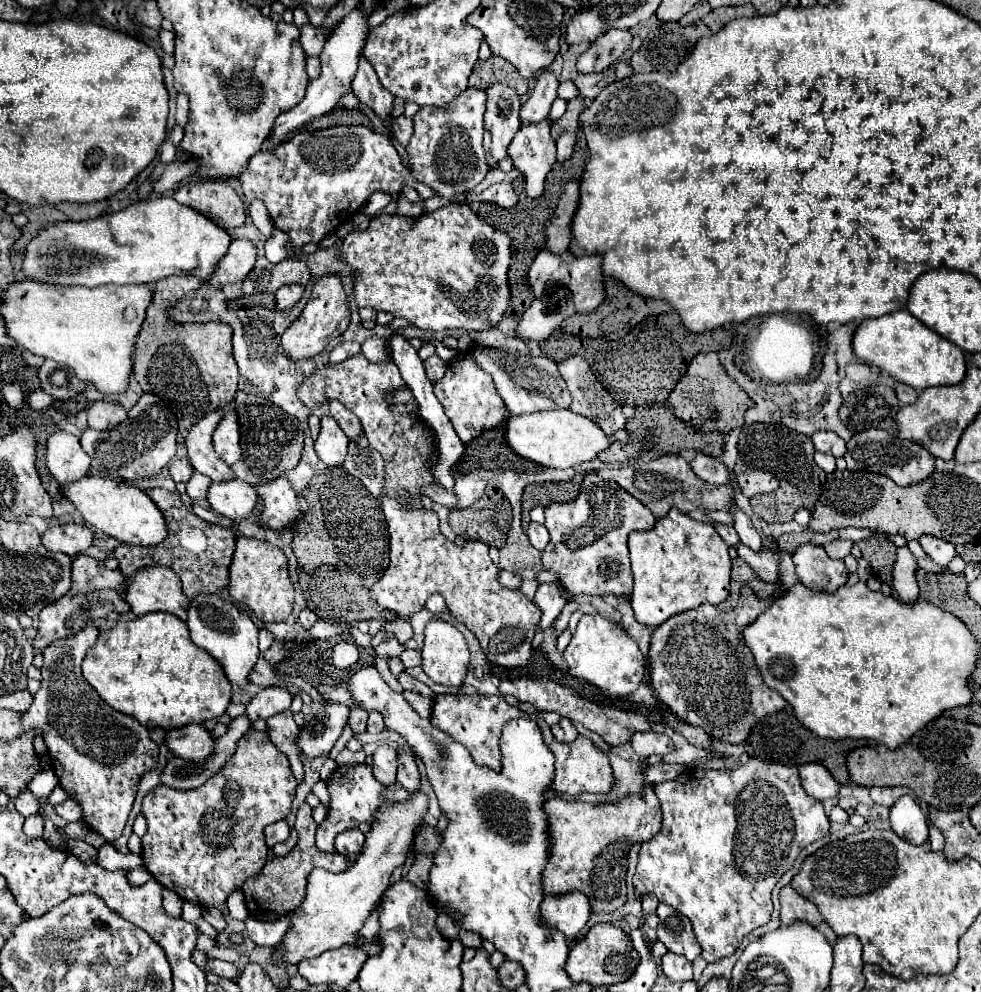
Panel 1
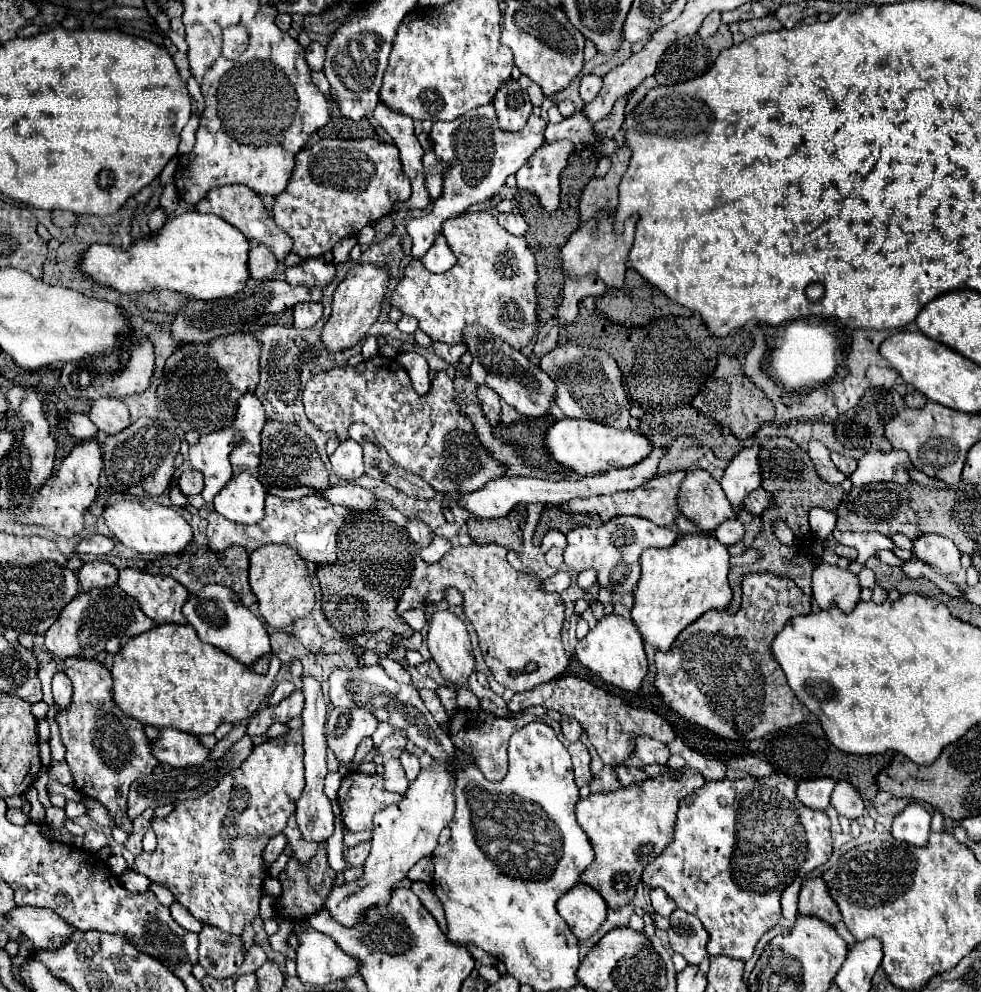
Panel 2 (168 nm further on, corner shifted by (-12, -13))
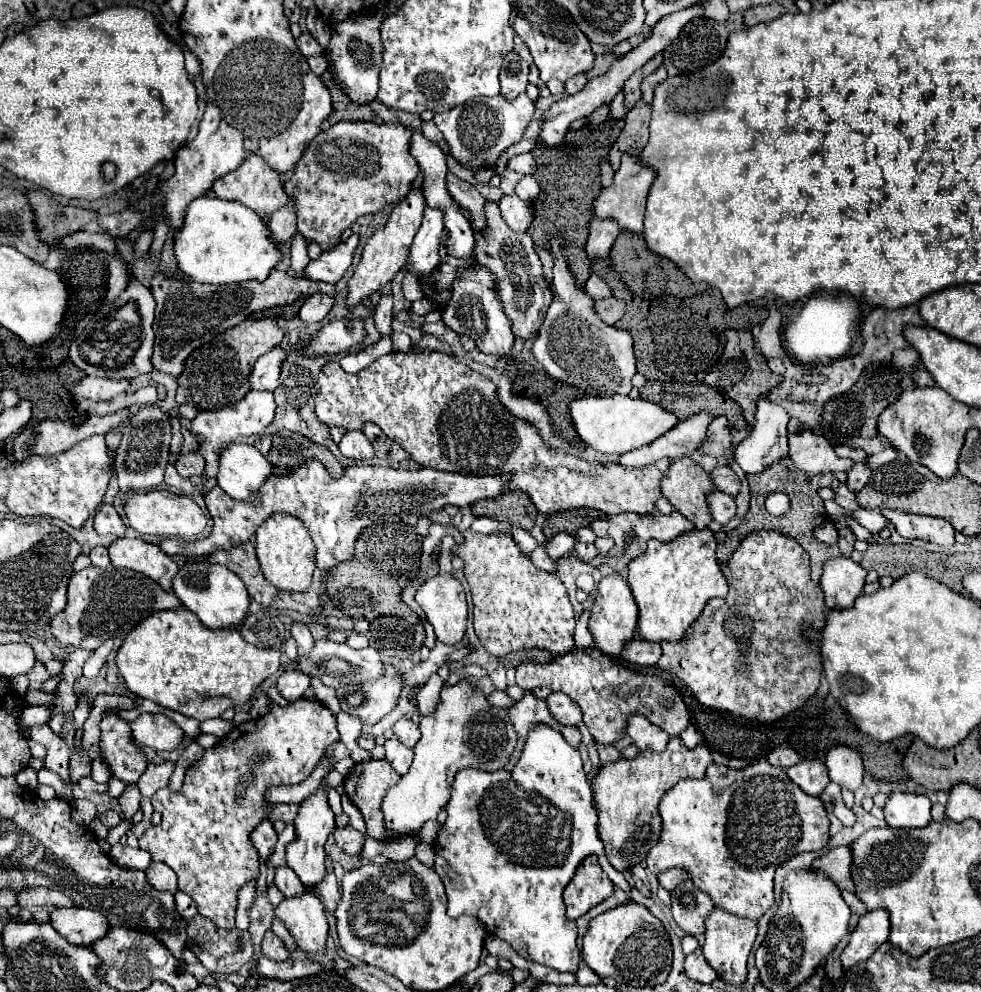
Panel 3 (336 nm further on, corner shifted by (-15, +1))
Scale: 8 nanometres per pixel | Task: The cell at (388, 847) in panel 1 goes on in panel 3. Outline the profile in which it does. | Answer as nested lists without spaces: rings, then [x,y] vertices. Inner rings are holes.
[[[459,680],[455,686],[441,690],[435,714],[423,716],[419,730],[421,738],[413,748],[415,758],[409,772],[387,790],[381,802],[387,828],[385,840],[413,836],[427,820],[437,820],[437,814],[451,796],[453,778],[459,770],[467,766],[489,768],[488,772],[501,770],[517,742],[517,734],[507,720],[507,710],[489,706],[487,698],[467,680]]]

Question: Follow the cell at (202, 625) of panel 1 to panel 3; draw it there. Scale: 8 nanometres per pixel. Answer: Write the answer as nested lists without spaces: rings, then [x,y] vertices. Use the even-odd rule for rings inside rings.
[[[189,564],[181,566],[175,580],[173,580],[173,592],[179,596],[185,608],[189,608],[207,628],[241,628],[245,618],[249,616],[249,592],[243,580],[233,574],[229,568],[219,564]]]

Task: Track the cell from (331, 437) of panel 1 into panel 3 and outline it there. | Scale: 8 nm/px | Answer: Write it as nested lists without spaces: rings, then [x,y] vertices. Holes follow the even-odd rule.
[[[351,430],[343,436],[343,440],[339,442],[339,450],[343,456],[353,458],[357,462],[369,460],[373,458],[373,446],[369,442],[369,438],[361,432],[361,430]]]

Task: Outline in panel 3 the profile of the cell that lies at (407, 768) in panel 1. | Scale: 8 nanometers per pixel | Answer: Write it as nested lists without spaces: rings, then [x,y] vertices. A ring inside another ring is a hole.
[[[399,720],[395,726],[393,726],[393,732],[395,736],[407,746],[407,748],[413,748],[419,740],[419,728],[415,722],[411,720]]]

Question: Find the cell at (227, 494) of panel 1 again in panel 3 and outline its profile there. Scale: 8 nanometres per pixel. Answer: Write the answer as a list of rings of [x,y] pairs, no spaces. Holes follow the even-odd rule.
[[[231,444],[221,452],[217,484],[233,500],[251,500],[273,474],[269,460],[249,444]]]

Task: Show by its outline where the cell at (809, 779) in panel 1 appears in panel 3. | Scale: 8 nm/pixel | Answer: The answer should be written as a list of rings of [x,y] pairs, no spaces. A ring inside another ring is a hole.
[[[801,760],[787,768],[787,776],[809,796],[819,796],[829,784],[827,766],[821,760]]]

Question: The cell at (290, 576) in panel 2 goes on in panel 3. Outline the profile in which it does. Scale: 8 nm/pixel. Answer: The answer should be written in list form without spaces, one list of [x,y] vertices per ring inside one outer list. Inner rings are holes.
[[[287,514],[271,516],[257,528],[255,546],[257,546],[257,560],[261,564],[263,576],[279,592],[307,592],[311,588],[313,570],[315,570],[315,546],[303,522]]]

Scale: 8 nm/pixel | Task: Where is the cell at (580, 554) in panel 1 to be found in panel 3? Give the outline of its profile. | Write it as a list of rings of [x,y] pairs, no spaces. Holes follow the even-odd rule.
[[[653,512],[653,514],[645,514],[645,516],[639,516],[639,514],[617,514],[617,516],[607,516],[603,520],[593,520],[591,526],[589,526],[597,536],[605,536],[605,538],[611,538],[615,542],[615,550],[629,556],[631,560],[641,556],[645,550],[647,550],[647,540],[655,538],[655,540],[661,540],[661,542],[671,542],[675,540],[679,534],[687,532],[687,530],[693,530],[693,524],[681,516],[679,512],[673,512],[669,516],[661,514],[661,512]]]

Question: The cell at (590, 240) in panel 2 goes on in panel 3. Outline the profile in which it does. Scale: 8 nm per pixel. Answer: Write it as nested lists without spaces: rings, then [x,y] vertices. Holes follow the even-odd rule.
[[[623,156],[621,168],[615,172],[613,184],[609,188],[603,188],[601,194],[595,198],[593,206],[591,206],[591,216],[605,220],[605,218],[613,218],[621,232],[633,232],[633,234],[641,234],[643,232],[643,214],[645,214],[645,200],[649,194],[649,188],[653,184],[655,172],[651,172],[651,168],[643,168],[639,164],[637,158],[631,156]]]

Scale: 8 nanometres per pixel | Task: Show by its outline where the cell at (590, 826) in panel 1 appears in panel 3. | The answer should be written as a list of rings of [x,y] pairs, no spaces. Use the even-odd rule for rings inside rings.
[[[675,736],[669,740],[665,752],[639,752],[633,760],[617,760],[605,764],[591,780],[595,810],[599,814],[599,838],[605,844],[609,864],[617,872],[627,872],[643,862],[647,852],[655,846],[661,834],[659,802],[663,794],[687,776],[703,776],[711,764],[711,752],[699,744],[693,750],[685,748]]]

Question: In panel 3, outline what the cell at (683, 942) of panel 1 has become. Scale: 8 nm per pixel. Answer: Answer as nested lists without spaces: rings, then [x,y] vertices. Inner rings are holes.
[[[683,882],[671,892],[673,918],[685,934],[697,936],[705,932],[705,918],[711,914],[713,904],[691,882]]]

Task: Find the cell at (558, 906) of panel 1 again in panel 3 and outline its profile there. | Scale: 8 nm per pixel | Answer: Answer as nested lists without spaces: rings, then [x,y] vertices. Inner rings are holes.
[[[589,856],[583,864],[579,864],[575,876],[563,892],[563,900],[567,904],[567,918],[577,920],[611,894],[613,882],[601,870],[597,858]]]

